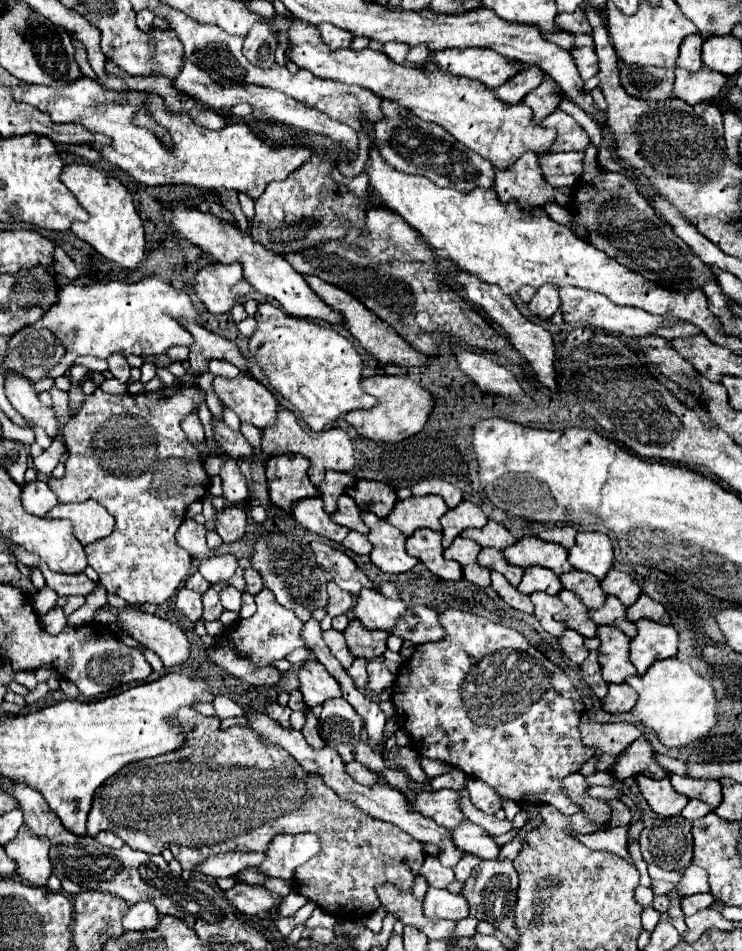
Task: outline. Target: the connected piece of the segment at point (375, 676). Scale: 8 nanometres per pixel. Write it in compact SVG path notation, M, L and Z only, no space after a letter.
M381 658L371 660L367 664L367 672L369 672L369 692L371 694L379 694L381 690L389 690L395 682L395 674L389 672L389 668L383 664Z

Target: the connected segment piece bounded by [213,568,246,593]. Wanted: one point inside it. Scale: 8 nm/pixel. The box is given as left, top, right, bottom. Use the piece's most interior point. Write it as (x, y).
(237, 580)

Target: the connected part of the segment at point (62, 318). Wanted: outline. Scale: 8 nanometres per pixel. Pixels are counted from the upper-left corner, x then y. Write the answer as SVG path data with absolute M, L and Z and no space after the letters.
M145 278L135 284L125 282L107 282L107 284L93 284L93 286L73 286L67 284L61 288L61 296L57 304L41 318L35 328L47 328L57 336L57 342L65 348L65 356L53 366L47 362L21 362L23 344L19 342L21 334L15 334L9 340L9 354L5 358L3 368L11 372L21 372L29 376L29 380L39 380L43 376L63 376L77 356L97 356L107 358L113 352L121 352L123 356L137 354L137 356L159 356L165 354L173 346L191 346L193 336L179 320L193 320L199 322L199 312L191 302L191 296L183 290L173 288L171 284L159 278Z

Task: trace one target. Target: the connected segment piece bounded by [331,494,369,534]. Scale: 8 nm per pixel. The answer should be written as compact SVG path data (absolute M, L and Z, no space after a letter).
M343 494L343 496L339 498L339 510L337 510L337 514L333 514L331 518L333 518L337 524L341 524L341 526L347 526L347 528L357 530L357 532L361 532L361 534L369 534L369 528L367 528L365 522L361 520L361 508L359 508L357 502L355 502L351 496L347 496L347 494Z

